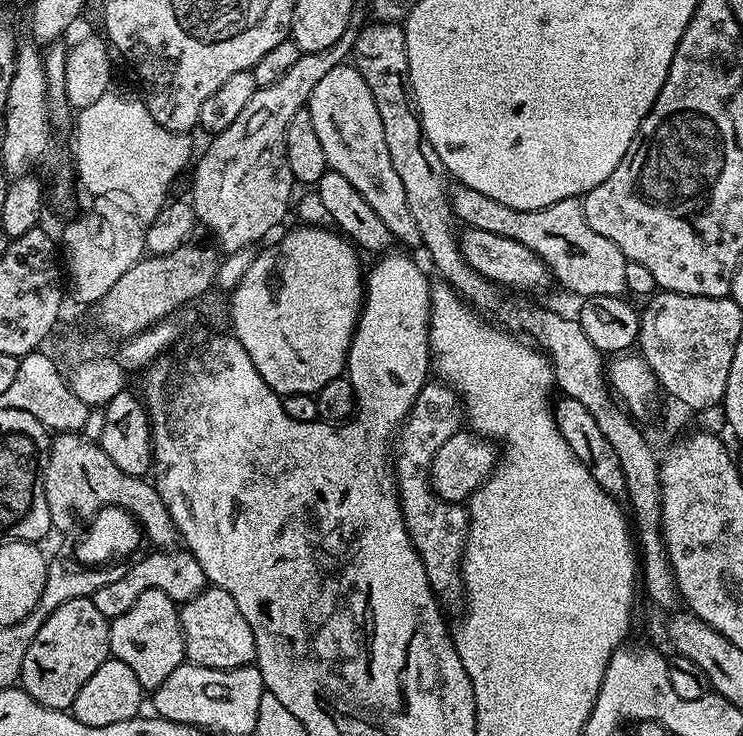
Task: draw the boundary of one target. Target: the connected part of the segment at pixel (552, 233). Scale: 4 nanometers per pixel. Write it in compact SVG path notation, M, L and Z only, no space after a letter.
M458 183L451 185L448 197L452 213L461 225L522 242L526 250L534 250L536 257L548 267L555 283L557 280L566 291L579 298L624 296L628 292L628 260L610 238L602 238L602 234L586 222L586 210L579 199L566 198L538 210L514 210L514 206L494 202L494 198L486 198L486 194L478 194L478 190L470 190L465 184Z

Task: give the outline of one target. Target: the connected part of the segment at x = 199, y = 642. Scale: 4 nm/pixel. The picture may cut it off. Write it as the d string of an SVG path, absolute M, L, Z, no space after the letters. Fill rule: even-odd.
M205 587L193 600L181 603L179 609L187 663L230 670L249 667L255 661L254 634L246 618L242 618L242 610L238 610L234 598L230 598L226 590Z

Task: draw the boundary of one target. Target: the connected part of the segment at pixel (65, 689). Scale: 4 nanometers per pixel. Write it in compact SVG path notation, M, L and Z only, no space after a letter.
M86 596L74 598L70 602L62 602L58 610L54 610L46 619L45 625L38 631L36 640L30 642L25 657L22 658L19 683L34 702L38 702L47 708L58 708L61 710L71 709L74 698L78 698L78 690L86 686L90 674L102 666L102 662L109 659L108 651L108 625L110 621L102 614L98 614L98 606Z

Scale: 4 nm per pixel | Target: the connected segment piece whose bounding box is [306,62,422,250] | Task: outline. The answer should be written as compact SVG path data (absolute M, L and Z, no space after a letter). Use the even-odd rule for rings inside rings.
M345 62L330 70L314 86L306 111L314 123L314 132L322 145L329 169L342 174L358 190L358 194L362 194L397 243L402 242L401 245L410 250L419 249L422 246L421 234L410 216L406 190L390 160L378 108L366 80L358 74L355 65Z

